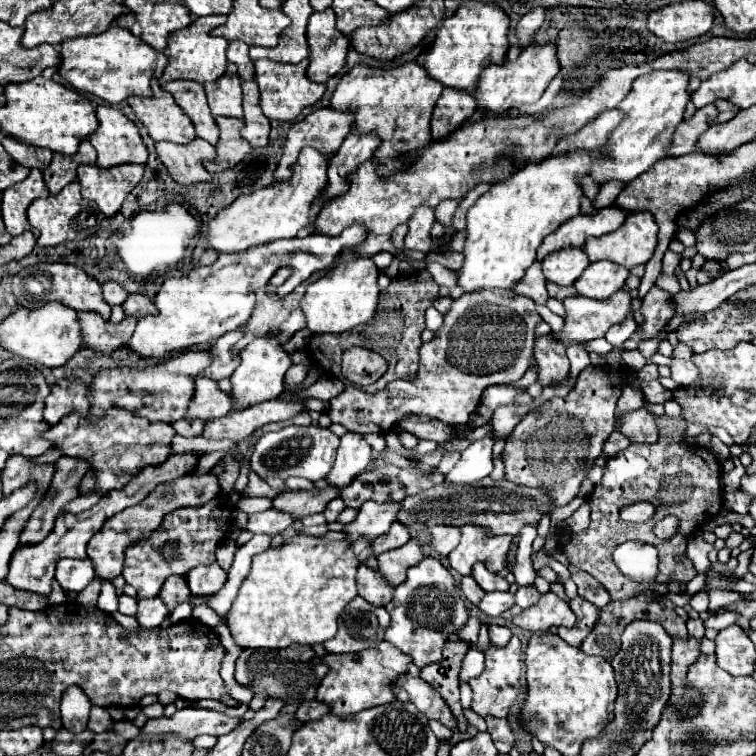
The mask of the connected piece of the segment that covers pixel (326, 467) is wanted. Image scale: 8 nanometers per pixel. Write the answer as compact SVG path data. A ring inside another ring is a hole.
M286 426L278 432L270 432L264 434L252 456L250 456L250 468L262 478L290 478L290 476L300 476L306 480L322 480L328 476L334 458L336 458L336 448L340 444L340 438L336 434L332 434L328 428L320 428L320 426Z

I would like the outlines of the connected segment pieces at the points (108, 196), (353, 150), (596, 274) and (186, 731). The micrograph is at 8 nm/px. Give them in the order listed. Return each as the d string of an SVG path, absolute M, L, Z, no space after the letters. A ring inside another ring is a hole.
M92 164L78 166L78 180L82 184L82 194L86 200L98 204L106 216L114 216L130 190L142 180L142 164L112 166L108 170Z
M348 134L346 136L340 150L330 158L328 188L326 188L324 200L332 196L340 196L348 190L348 184L344 184L344 180L358 170L358 164L374 156L376 146L380 146L380 138L376 138L376 134Z
M608 260L592 262L582 276L574 282L574 288L578 290L580 296L594 298L594 300L604 300L610 298L616 290L624 286L624 280L628 278L628 270L622 266L616 266Z
M186 706L178 710L172 718L152 718L144 724L142 734L180 734L184 738L196 738L200 734L214 734L222 736L232 732L240 720L230 718L224 712L218 710L204 710L204 708L192 708Z

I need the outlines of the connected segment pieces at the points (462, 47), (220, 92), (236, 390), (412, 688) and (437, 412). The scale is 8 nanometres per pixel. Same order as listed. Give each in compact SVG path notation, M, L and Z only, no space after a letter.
M462 2L458 10L444 20L438 30L432 52L424 60L424 68L430 78L450 88L472 90L480 80L480 74L490 64L502 64L508 52L510 18L500 6L484 6L484 2Z
M228 62L228 70L216 82L204 84L212 116L242 118L242 88L236 66Z
M272 330L272 334L266 334L264 338L256 338L252 340L242 352L242 362L236 368L236 372L232 374L232 398L234 398L234 406L238 408L246 408L252 404L260 404L266 400L274 400L282 390L284 390L284 374L286 370L292 366L290 354L284 350L284 344L280 342L280 330Z
M400 674L400 678L396 678L396 684L406 688L406 692L410 694L410 702L416 704L416 708L422 714L426 714L430 720L438 720L444 726L456 730L458 724L454 714L448 710L444 698L440 698L440 694L436 694L436 690L428 686L428 682L424 682L422 678L414 678L410 674Z
M476 290L476 294L462 294L458 300L454 300L452 308L444 316L442 328L428 344L422 344L416 380L394 380L376 394L362 392L356 386L346 386L342 394L330 400L328 416L332 422L342 424L346 430L360 434L386 434L404 416L428 416L448 426L468 424L470 414L480 404L480 394L484 388L494 384L512 384L520 380L522 374L530 368L530 360L534 360L532 346L536 338L536 326L540 322L542 318L536 312L536 304L530 298L514 294L512 290Z

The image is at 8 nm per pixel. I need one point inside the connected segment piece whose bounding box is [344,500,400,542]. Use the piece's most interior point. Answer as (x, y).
(375, 518)

